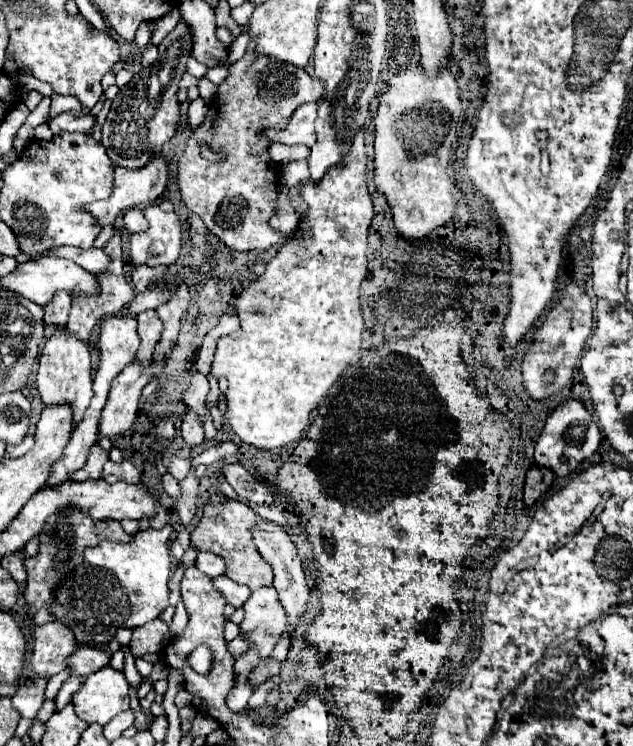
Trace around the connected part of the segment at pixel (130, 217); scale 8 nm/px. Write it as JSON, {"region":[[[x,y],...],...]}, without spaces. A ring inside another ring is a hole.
{"region":[[[134,208],[134,210],[128,210],[126,214],[124,214],[124,226],[126,226],[126,230],[128,232],[144,232],[146,228],[148,228],[148,220],[144,218],[144,214],[142,214],[142,210],[138,210],[138,208]]]}

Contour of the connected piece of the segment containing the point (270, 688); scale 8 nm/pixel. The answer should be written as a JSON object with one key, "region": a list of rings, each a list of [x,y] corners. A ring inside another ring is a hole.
{"region":[[[270,680],[264,682],[262,686],[258,686],[258,688],[254,690],[254,694],[250,696],[250,702],[248,702],[246,710],[258,710],[272,692],[274,692],[274,682],[270,682]]]}

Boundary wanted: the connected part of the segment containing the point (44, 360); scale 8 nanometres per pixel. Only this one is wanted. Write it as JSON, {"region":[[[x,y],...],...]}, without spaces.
{"region":[[[56,330],[56,334],[46,342],[44,354],[40,358],[36,388],[46,406],[54,404],[70,406],[74,412],[74,426],[80,424],[84,410],[92,400],[92,366],[90,366],[88,346],[82,344],[80,340],[74,340],[74,336],[66,336],[64,330]]]}

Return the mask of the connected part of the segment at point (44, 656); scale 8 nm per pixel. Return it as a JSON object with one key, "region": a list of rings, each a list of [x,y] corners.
{"region":[[[58,622],[38,626],[34,632],[34,654],[30,658],[36,674],[58,674],[66,668],[68,656],[76,650],[74,632]]]}

